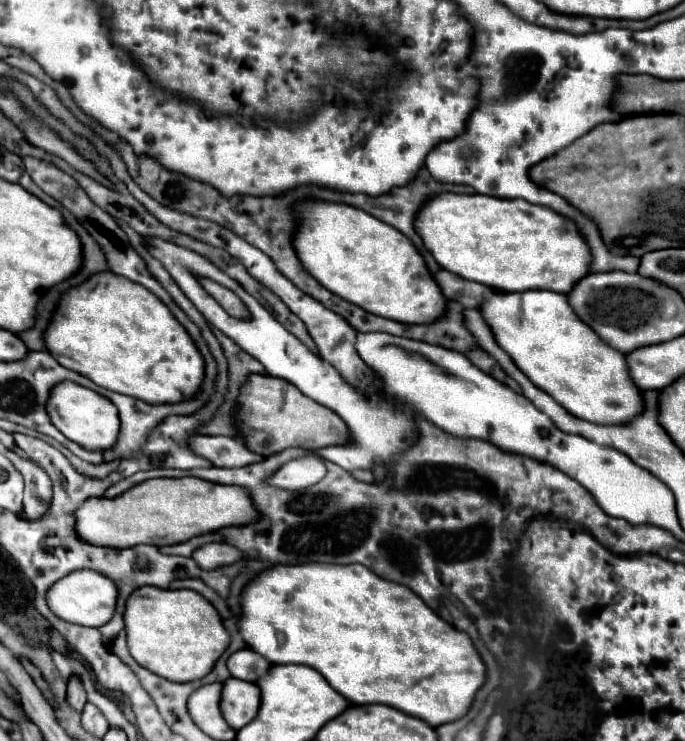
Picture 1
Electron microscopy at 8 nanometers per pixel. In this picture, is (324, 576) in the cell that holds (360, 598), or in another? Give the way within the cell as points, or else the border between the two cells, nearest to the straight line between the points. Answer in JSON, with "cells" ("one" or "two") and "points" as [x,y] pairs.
{"cells":"one","points":[[345,580]]}

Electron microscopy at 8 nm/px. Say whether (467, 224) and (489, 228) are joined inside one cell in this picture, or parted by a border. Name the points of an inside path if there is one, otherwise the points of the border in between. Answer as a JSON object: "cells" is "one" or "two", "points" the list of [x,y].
{"cells":"one","points":[[480,224]]}

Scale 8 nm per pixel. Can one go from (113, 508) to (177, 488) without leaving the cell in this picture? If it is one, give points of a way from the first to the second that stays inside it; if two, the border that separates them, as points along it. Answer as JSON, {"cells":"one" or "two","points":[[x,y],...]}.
{"cells":"one","points":[[145,501]]}

